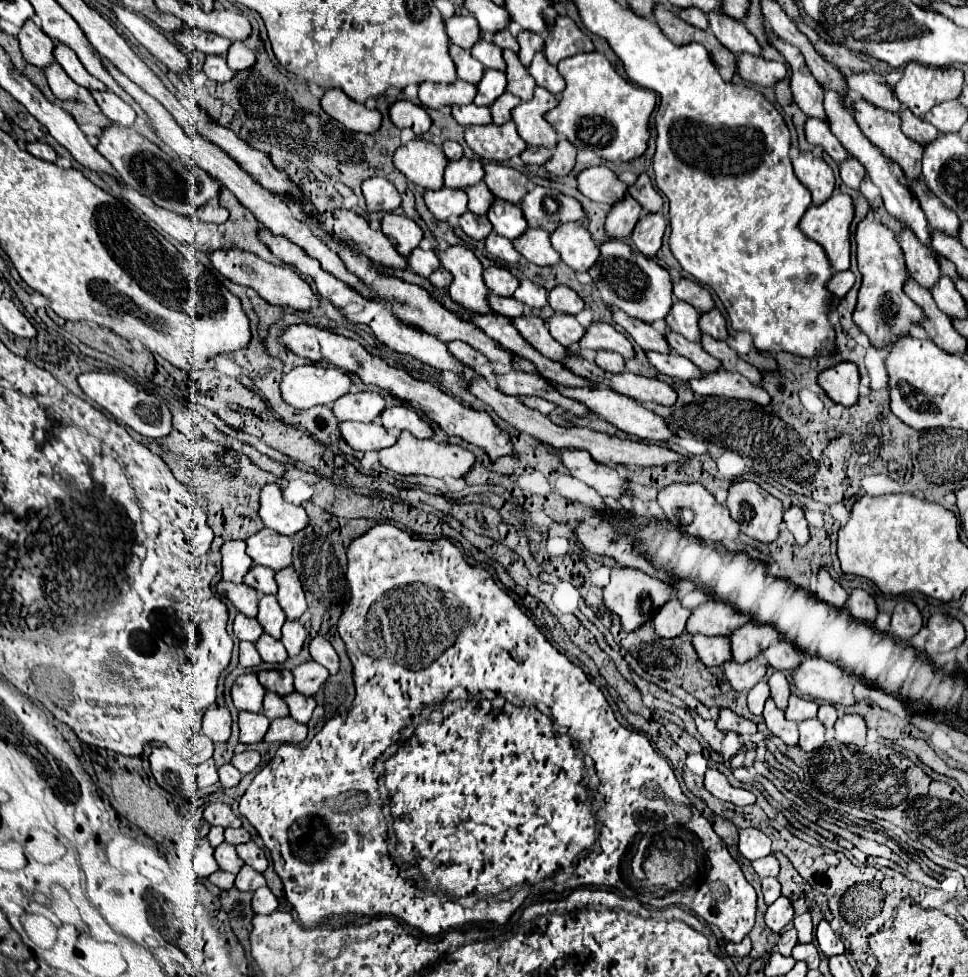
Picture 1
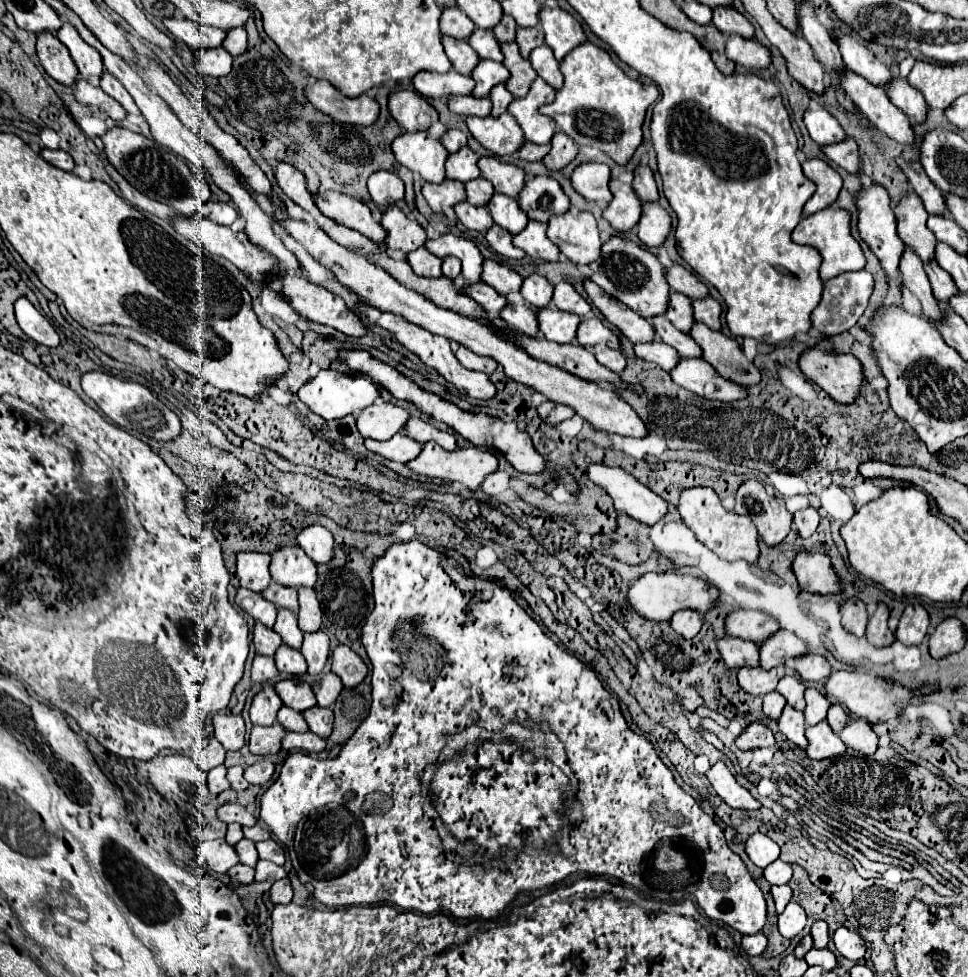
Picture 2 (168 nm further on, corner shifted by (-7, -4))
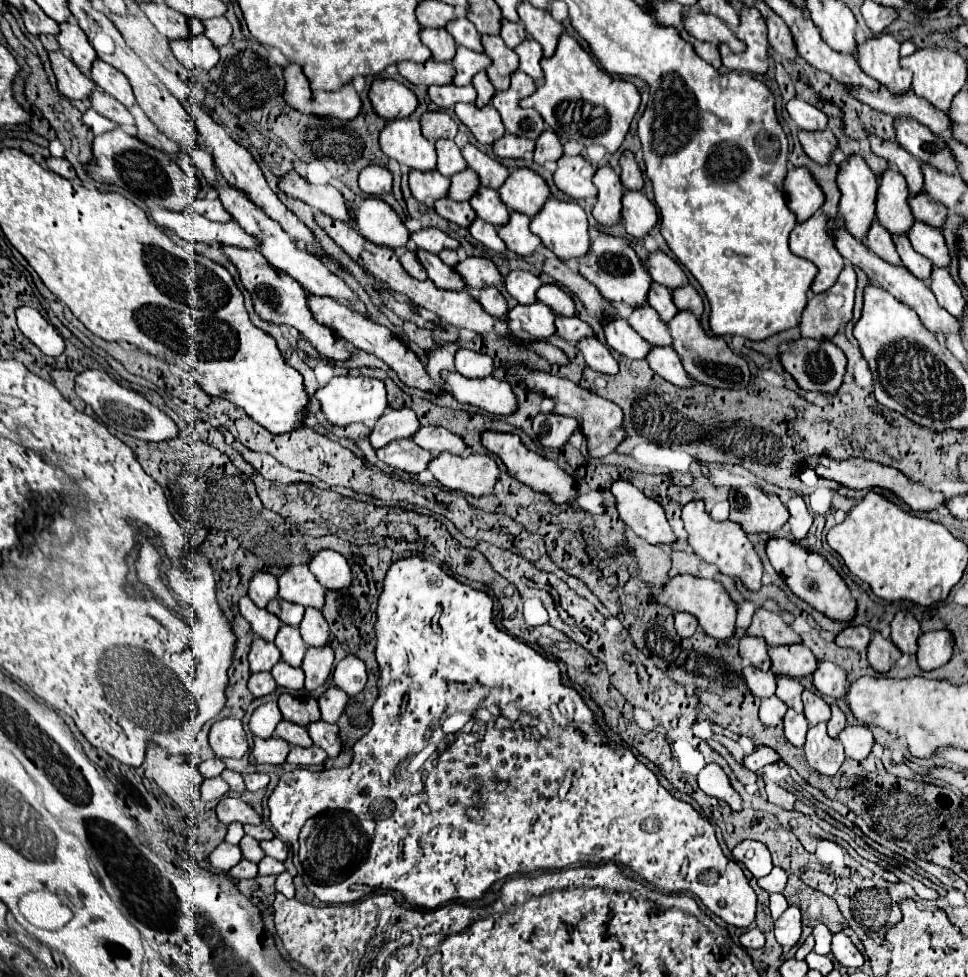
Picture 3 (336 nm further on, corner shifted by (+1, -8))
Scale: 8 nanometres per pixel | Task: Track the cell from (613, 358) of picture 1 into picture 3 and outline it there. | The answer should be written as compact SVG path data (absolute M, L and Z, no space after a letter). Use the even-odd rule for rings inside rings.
M588 338L588 340L580 340L578 342L580 352L584 354L584 360L588 364L588 368L596 370L596 372L604 372L604 374L616 374L618 372L618 362L616 358L610 354L610 350L600 344L596 338Z

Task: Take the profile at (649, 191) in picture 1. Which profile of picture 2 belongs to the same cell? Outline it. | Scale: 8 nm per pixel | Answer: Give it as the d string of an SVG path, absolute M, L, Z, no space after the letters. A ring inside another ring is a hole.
M644 164L636 166L636 170L634 170L632 188L634 188L634 192L638 194L640 200L650 200L650 202L658 200L658 188L656 188L656 182L654 182L654 174Z

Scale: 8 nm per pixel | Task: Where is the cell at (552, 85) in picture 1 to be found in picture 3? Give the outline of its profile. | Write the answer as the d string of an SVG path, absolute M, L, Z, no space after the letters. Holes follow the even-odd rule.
M524 40L524 44L520 44L520 48L516 48L516 54L520 58L520 70L524 74L528 74L530 78L534 78L536 84L542 84L544 72L540 68L540 60L542 60L540 44L536 40Z

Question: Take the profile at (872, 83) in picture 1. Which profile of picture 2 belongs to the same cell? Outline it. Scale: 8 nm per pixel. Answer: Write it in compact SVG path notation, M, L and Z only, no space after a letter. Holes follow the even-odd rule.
M834 28L834 36L836 42L840 46L842 52L842 60L846 64L846 68L850 68L852 72L864 76L866 80L870 80L876 86L886 86L886 82L892 80L892 72L886 64L882 64L868 48L868 44L864 40L860 40L860 36Z

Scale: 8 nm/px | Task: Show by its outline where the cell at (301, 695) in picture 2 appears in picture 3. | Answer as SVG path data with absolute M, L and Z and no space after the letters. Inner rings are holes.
M284 692L278 698L278 708L280 708L284 720L290 720L300 726L306 726L314 720L320 720L320 710L318 710L318 704L312 696L296 698L296 696Z

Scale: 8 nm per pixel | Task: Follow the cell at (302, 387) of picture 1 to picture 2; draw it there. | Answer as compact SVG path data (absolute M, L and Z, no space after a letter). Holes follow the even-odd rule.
M322 370L316 378L306 382L298 390L298 398L324 420L336 420L348 414L358 414L364 408L372 406L376 398L380 398L380 386L364 374L344 374L338 370Z

